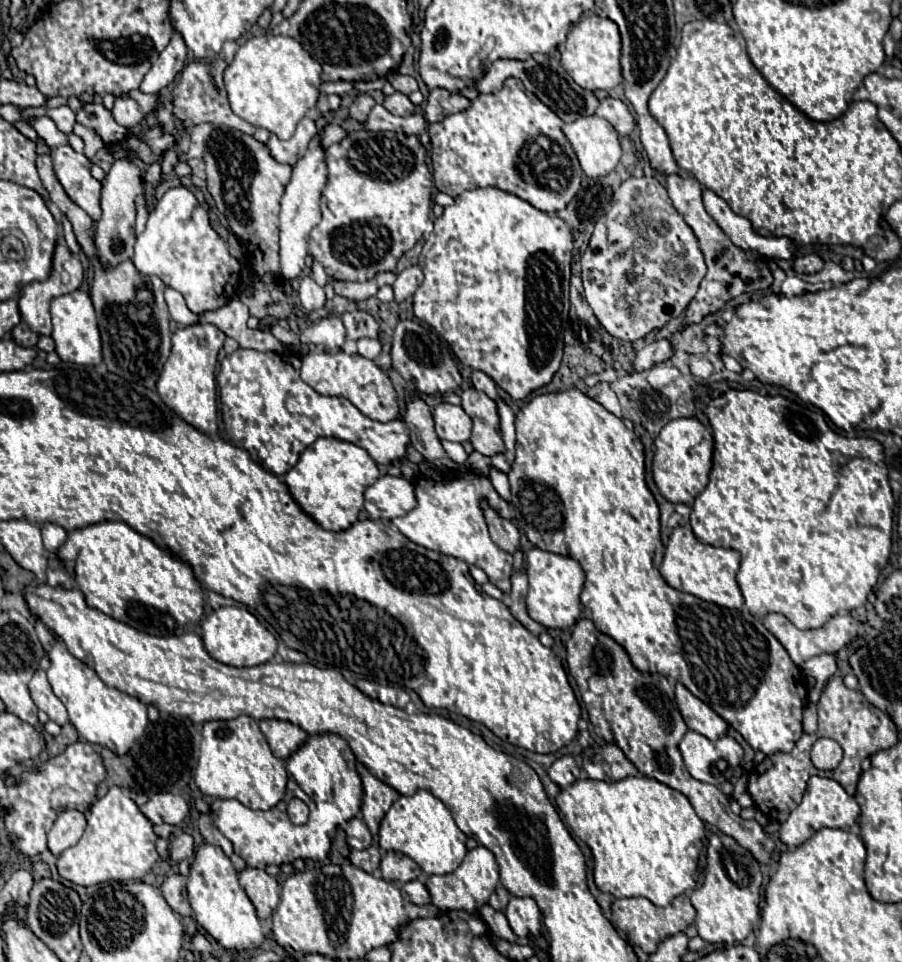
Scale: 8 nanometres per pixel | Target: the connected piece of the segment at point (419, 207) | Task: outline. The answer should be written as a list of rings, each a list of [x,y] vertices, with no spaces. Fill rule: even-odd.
[[[358,131],[326,151],[328,181],[320,199],[322,219],[310,233],[310,253],[336,281],[368,281],[382,271],[394,271],[398,259],[422,239],[430,223],[432,173],[426,165],[426,149],[416,135]]]

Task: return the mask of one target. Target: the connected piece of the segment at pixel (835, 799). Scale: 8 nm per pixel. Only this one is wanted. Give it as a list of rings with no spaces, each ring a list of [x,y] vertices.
[[[814,775],[812,779],[808,779],[808,787],[806,787],[806,793],[804,793],[800,805],[790,813],[786,823],[780,827],[780,839],[788,847],[798,847],[806,839],[810,839],[816,833],[816,829],[820,829],[820,827],[838,827],[838,829],[852,827],[856,823],[858,815],[860,815],[860,807],[856,803],[856,799],[852,795],[848,795],[840,783],[836,783],[830,777]]]

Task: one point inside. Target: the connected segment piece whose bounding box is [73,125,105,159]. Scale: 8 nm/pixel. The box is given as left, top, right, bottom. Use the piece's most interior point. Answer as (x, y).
(93, 143)

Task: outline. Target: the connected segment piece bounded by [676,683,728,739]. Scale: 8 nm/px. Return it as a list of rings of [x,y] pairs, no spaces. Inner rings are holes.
[[[676,683],[676,703],[686,725],[692,731],[706,735],[708,739],[718,739],[726,735],[728,723],[716,711],[712,711],[704,701],[692,695],[682,683]]]

